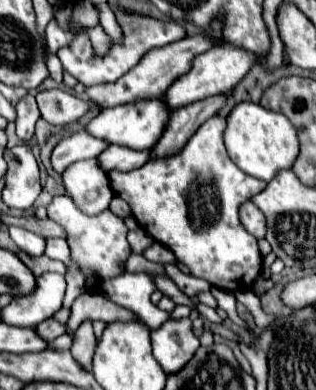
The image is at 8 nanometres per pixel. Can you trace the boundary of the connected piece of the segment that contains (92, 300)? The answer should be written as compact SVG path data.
M83 291L71 307L71 319L69 319L67 327L69 327L69 333L73 333L85 319L101 319L105 323L111 323L114 321L127 322L137 318L137 314L125 307L115 305L107 297L103 297L99 293L91 295L91 293Z

